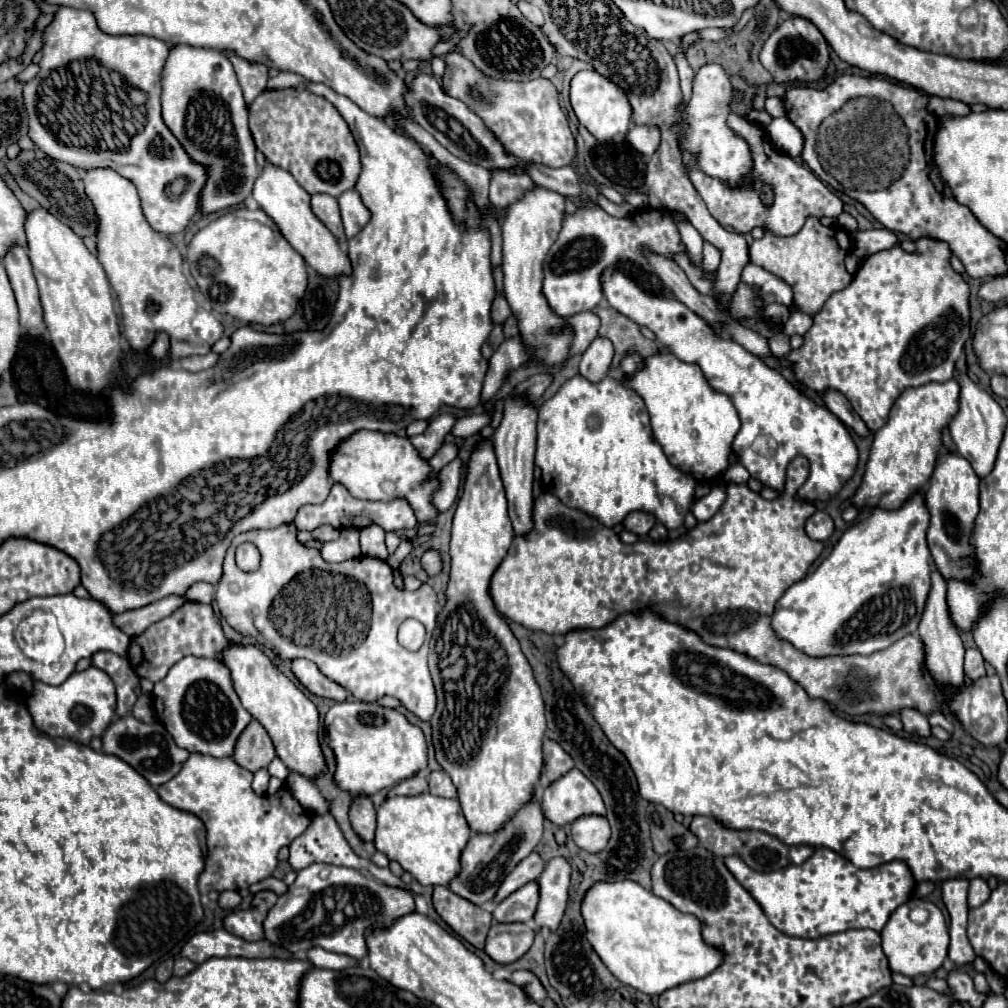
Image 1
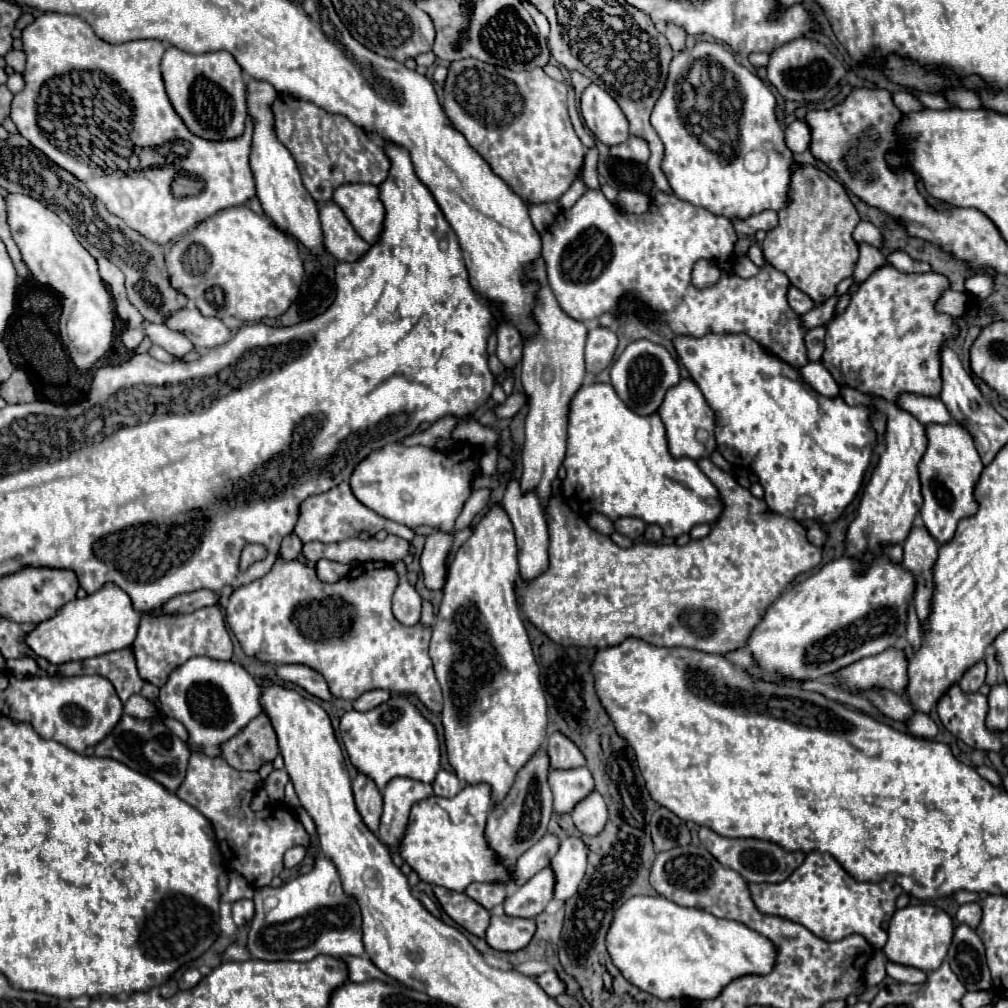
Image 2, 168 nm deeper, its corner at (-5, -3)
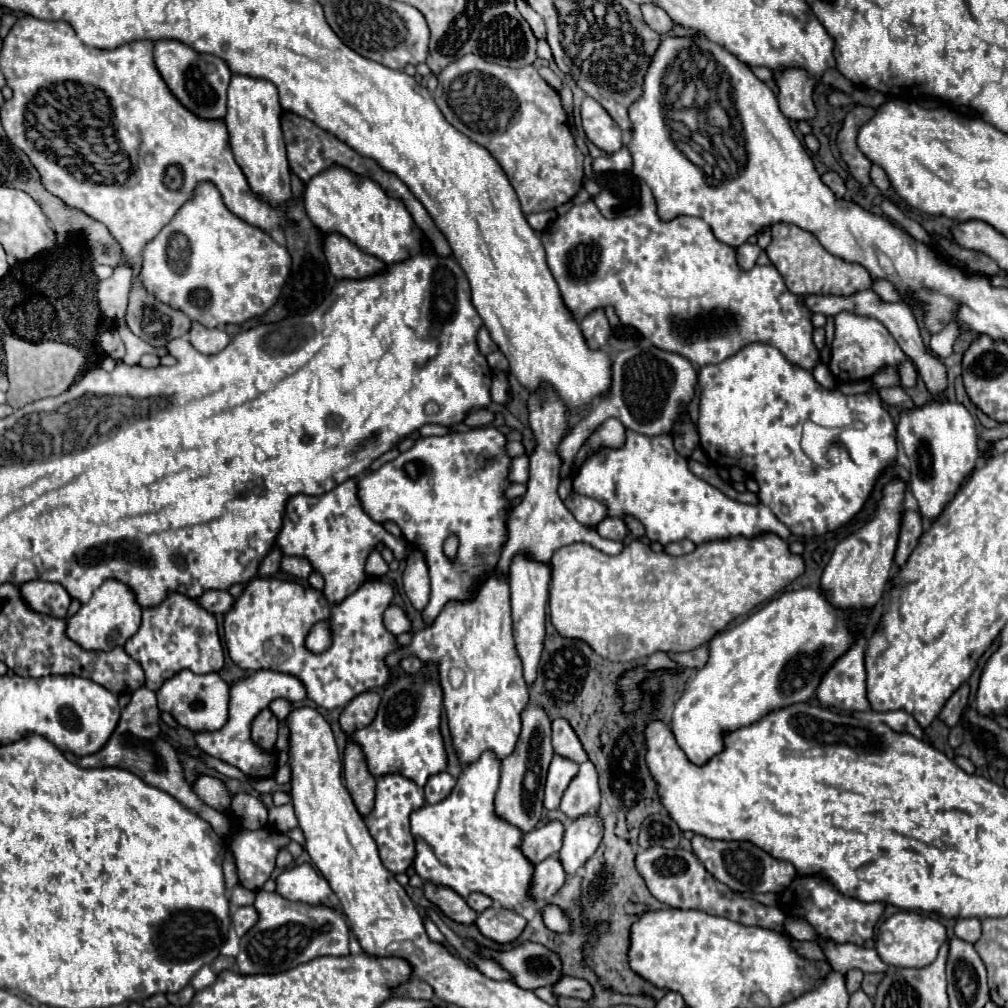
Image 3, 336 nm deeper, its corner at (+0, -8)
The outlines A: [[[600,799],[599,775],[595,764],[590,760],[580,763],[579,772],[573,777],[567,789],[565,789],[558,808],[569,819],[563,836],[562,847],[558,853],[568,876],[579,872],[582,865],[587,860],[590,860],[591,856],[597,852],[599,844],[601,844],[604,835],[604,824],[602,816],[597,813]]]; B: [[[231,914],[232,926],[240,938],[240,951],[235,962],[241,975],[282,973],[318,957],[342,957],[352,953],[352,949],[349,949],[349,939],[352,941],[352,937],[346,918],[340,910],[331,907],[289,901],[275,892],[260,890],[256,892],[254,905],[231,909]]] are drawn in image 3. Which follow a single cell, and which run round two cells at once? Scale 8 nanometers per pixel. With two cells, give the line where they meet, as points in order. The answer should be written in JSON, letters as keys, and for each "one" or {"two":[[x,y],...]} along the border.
{"A":{"two":[[596,813],[588,811],[569,820]]},"B":{"two":[[254,905],[258,918],[254,925],[243,936],[239,937]]}}

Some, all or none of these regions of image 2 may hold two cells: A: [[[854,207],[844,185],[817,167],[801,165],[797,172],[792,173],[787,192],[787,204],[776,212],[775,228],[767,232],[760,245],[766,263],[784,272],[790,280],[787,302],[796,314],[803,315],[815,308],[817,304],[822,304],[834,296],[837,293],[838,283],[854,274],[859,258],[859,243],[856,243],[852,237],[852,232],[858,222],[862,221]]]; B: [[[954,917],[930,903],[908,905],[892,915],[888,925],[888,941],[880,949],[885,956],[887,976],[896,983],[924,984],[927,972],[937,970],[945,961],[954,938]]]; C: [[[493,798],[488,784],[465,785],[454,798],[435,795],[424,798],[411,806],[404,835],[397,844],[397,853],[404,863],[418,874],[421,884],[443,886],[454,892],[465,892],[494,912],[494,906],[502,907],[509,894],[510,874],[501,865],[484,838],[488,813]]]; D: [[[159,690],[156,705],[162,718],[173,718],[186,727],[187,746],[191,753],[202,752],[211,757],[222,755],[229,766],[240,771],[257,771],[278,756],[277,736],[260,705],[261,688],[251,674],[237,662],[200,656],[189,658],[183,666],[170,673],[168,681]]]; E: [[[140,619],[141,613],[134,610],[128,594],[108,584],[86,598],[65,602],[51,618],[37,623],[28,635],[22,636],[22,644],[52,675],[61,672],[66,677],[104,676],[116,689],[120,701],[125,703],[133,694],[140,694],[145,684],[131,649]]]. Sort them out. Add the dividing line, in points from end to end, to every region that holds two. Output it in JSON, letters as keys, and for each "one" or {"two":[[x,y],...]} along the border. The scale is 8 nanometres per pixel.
{"A":{"two":[[791,285],[793,284],[803,291],[816,304]]},"B":{"two":[[886,962],[891,961],[902,965],[910,965],[926,972]]},"C":{"two":[[507,879],[473,881],[464,891]]},"D":{"two":[[262,711],[221,747],[221,754]]},"E":{"two":[[130,648],[117,649],[65,664],[50,664],[35,657]]}}

